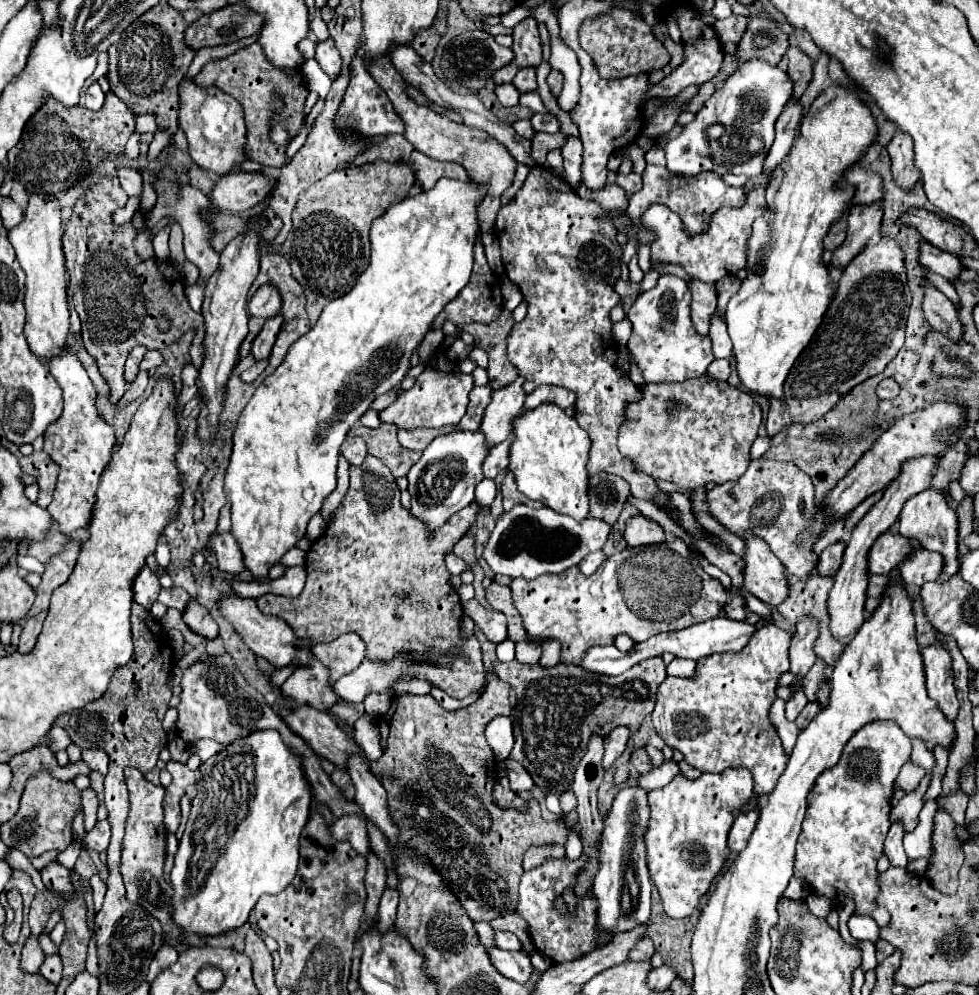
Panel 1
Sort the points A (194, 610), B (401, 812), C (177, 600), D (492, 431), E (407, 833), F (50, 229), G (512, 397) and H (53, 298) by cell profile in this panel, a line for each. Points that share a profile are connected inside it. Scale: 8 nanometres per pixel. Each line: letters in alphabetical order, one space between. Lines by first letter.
A
B E
C
D G
F H

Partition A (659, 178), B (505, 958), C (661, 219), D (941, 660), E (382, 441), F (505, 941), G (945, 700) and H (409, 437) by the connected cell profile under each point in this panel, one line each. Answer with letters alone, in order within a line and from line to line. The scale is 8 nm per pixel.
A
B
C
D G
E
F
H

